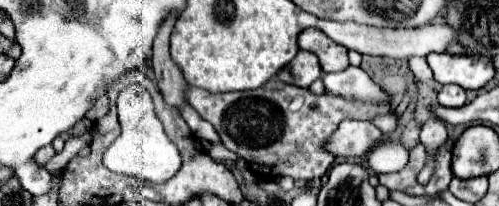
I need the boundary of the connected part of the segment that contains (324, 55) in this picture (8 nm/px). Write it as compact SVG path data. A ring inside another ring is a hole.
M308 28L298 36L298 46L302 50L310 50L318 56L320 66L324 72L340 72L344 70L348 64L348 50L334 44L334 40L330 40L322 30L316 28Z

